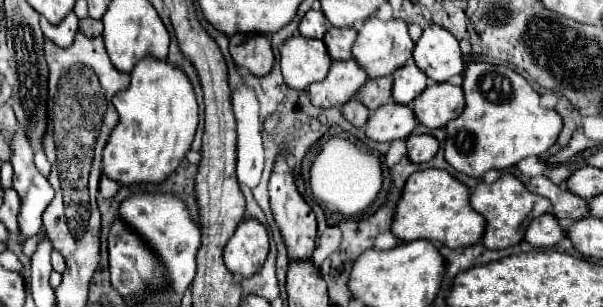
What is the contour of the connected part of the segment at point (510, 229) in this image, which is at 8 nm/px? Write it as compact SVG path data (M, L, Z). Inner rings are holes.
M509 173L501 175L491 185L485 181L479 181L477 187L469 193L469 203L485 219L485 233L481 237L481 243L487 249L505 249L505 247L517 245L519 241L523 241L525 229L531 223L531 219L535 219L551 209L551 203L545 197L529 193L525 189L525 185Z

